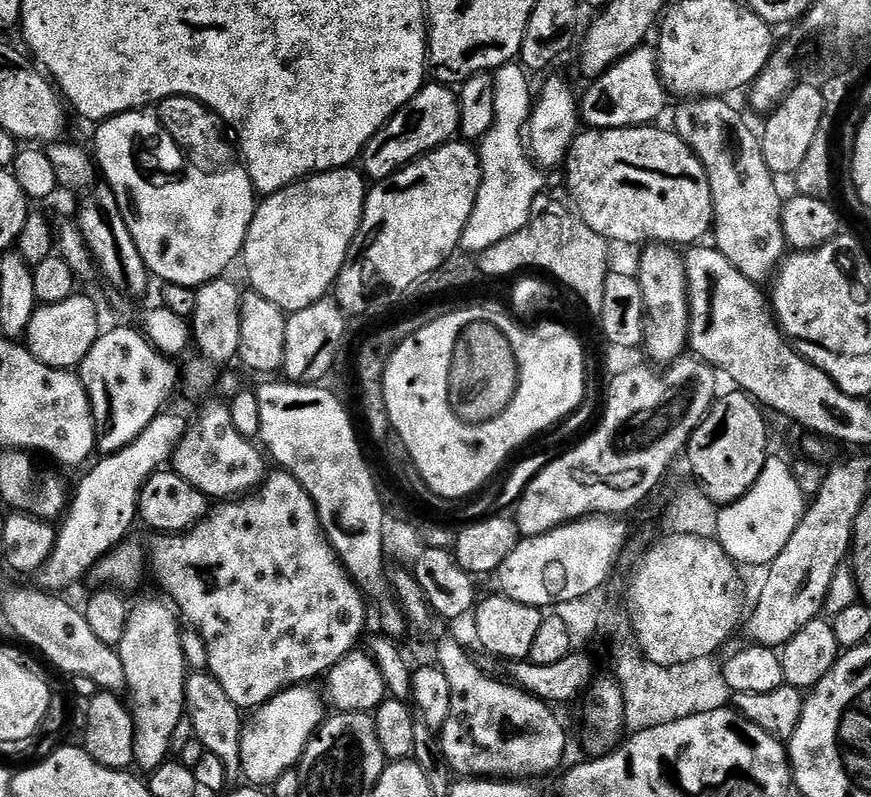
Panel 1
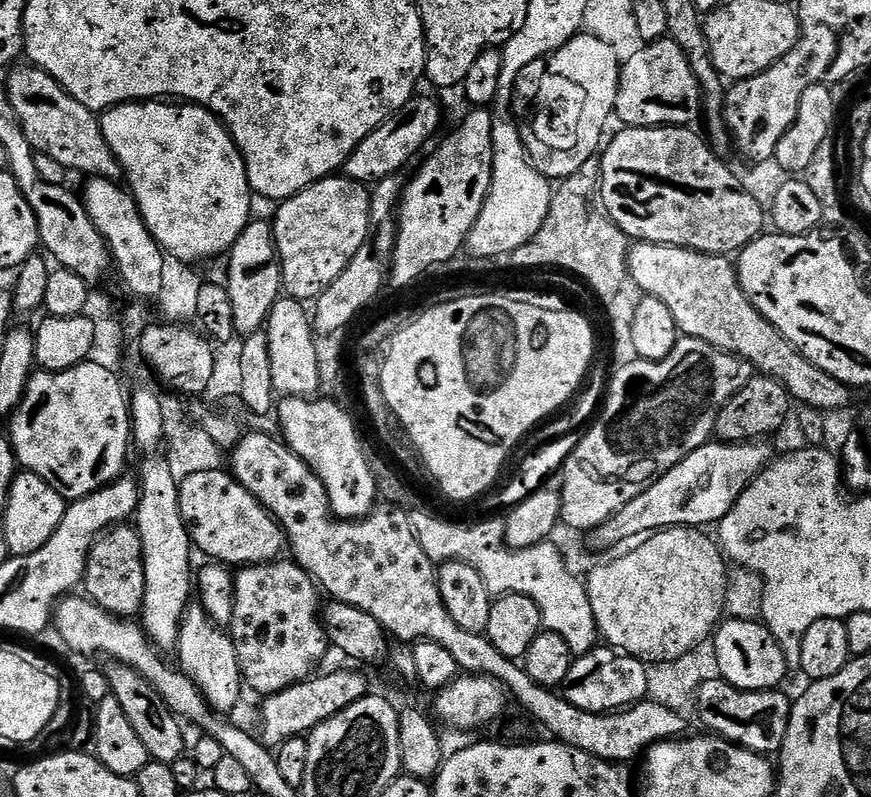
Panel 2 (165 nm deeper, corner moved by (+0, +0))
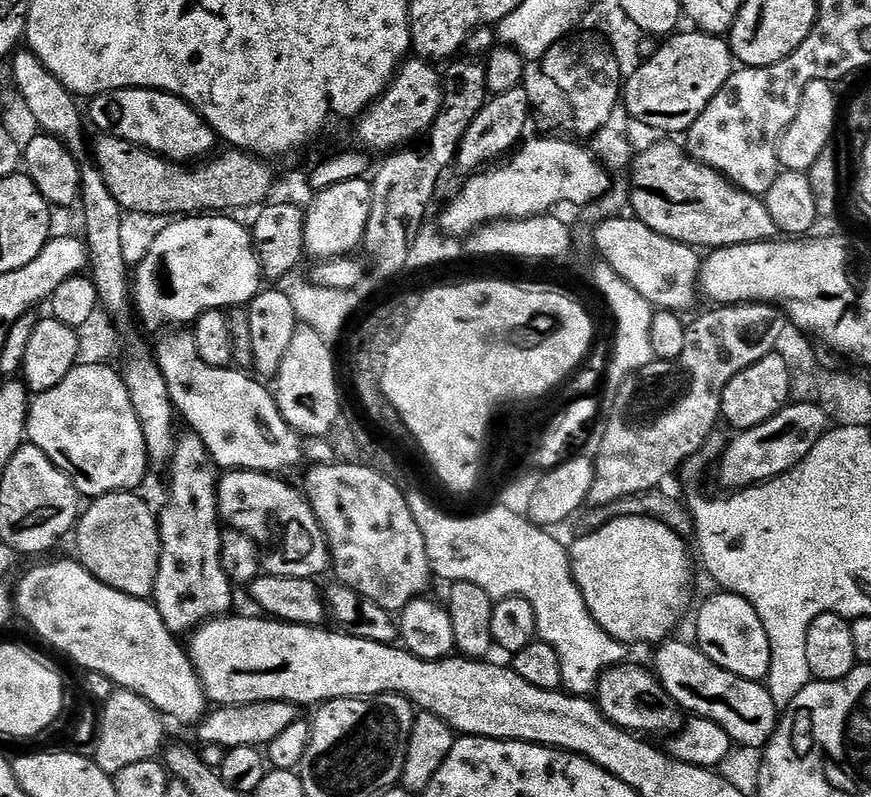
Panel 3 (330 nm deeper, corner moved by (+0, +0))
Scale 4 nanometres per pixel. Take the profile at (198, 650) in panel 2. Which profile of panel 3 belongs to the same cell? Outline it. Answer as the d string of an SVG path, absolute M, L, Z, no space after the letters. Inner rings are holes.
M191 430L185 431L176 441L176 449L170 461L172 481L168 484L168 501L164 509L159 509L160 521L160 565L158 578L154 582L151 599L154 601L158 614L162 614L164 624L173 634L191 633L207 621L223 618L233 611L232 591L234 585L229 580L222 566L222 521L216 505L216 486L218 469L206 450L202 438L198 438Z

